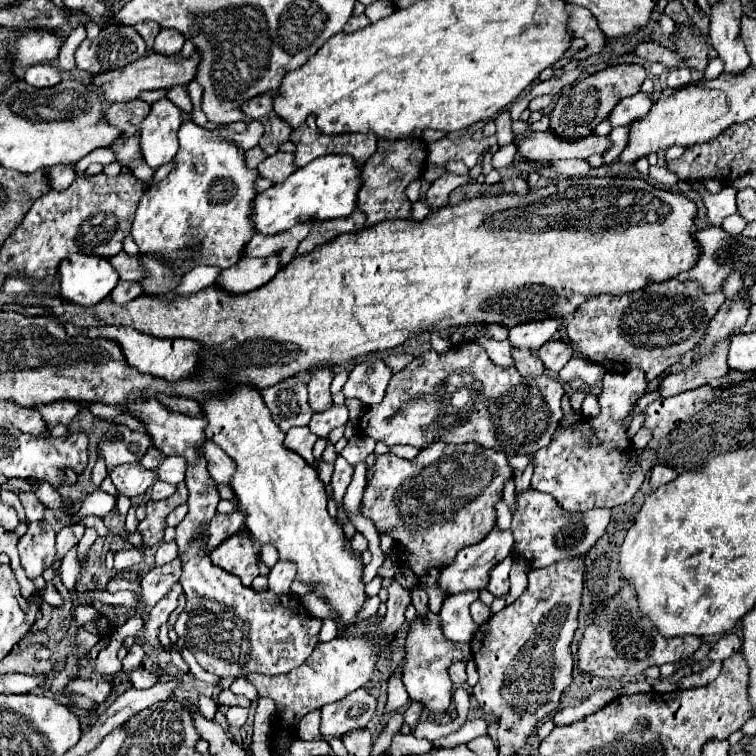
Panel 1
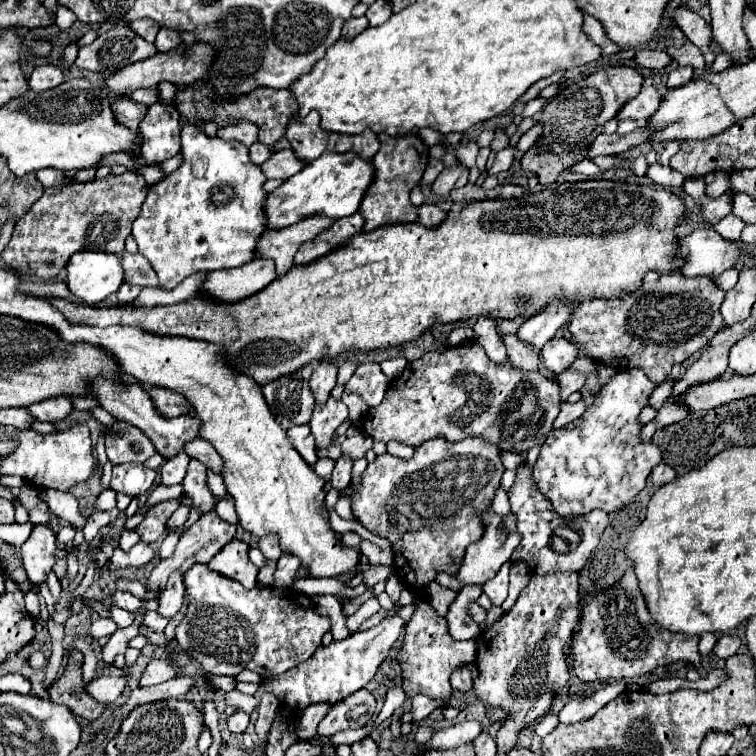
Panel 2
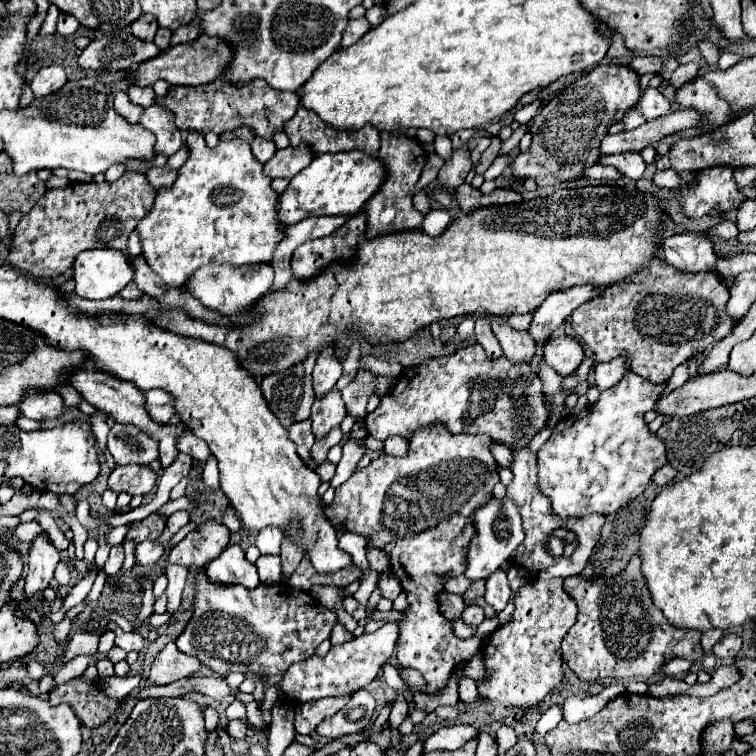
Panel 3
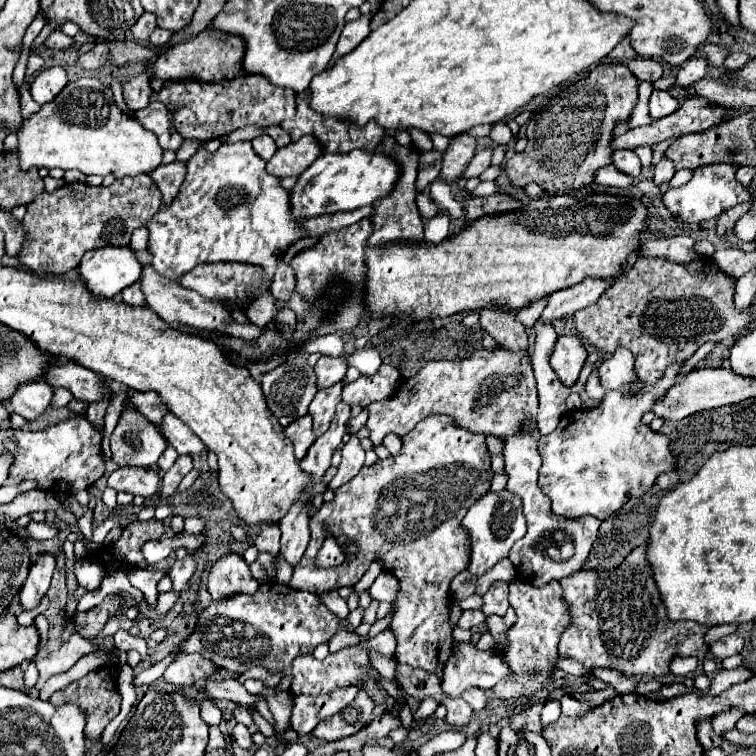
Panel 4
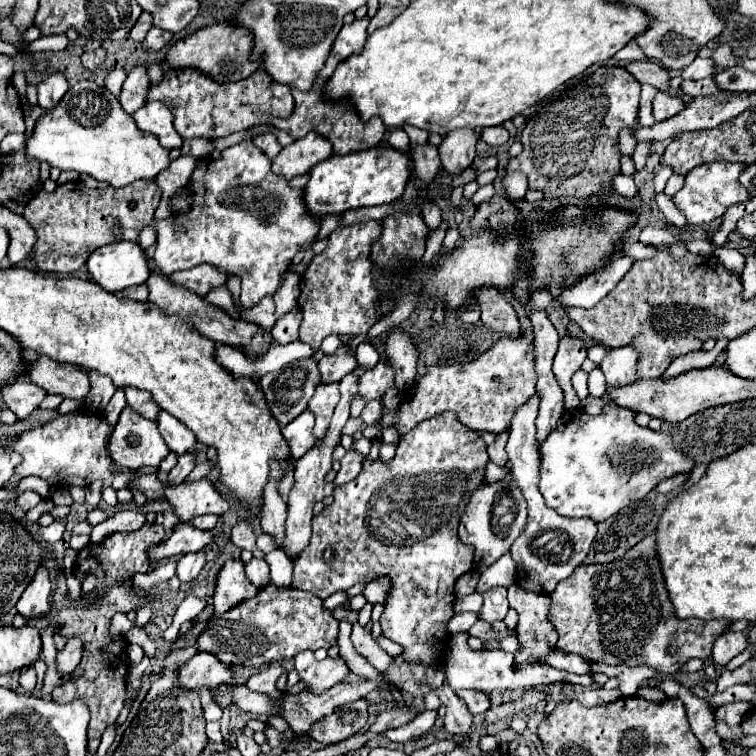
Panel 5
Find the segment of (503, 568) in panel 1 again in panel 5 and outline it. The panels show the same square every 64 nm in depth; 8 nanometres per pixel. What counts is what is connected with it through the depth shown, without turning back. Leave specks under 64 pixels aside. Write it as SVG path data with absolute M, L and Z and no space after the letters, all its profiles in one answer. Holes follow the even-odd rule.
M490 588L482 596L484 596L484 604L478 610L478 618L484 620L484 622L488 622L488 624L494 624L498 620L504 620L506 612L508 612L506 590L504 588Z

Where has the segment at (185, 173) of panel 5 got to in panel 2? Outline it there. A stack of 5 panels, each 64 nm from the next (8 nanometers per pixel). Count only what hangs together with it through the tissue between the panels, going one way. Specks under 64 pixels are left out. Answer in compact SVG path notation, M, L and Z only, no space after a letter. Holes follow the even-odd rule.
M146 166L146 168L140 170L140 174L146 178L146 182L148 182L150 186L154 186L154 184L158 184L160 180L166 178L166 174L160 172L160 166Z

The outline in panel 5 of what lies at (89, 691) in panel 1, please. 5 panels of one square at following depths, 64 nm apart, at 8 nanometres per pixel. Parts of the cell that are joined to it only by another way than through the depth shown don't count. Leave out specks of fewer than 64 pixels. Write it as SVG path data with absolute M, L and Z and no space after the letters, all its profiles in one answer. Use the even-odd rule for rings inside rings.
M194 644L188 648L181 648L175 651L172 651L165 659L164 659L164 668L166 666L176 664L176 663L184 663L190 658L192 658L195 654L199 653L198 647Z

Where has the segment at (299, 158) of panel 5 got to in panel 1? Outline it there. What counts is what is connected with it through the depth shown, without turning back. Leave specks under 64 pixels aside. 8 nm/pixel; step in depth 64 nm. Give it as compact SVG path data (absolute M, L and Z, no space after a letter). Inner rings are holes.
M276 152L274 156L268 156L260 166L258 172L262 178L268 178L272 182L284 182L292 172L296 172L294 154L290 152Z

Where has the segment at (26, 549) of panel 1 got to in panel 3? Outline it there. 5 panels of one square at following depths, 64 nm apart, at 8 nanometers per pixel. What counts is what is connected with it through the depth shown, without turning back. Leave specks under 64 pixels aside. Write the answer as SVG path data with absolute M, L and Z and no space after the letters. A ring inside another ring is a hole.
M46 534L34 538L32 550L28 556L28 576L26 576L26 586L24 586L26 600L40 596L42 590L48 588L50 580L54 578L54 568L58 560L60 560L60 554L52 546Z

